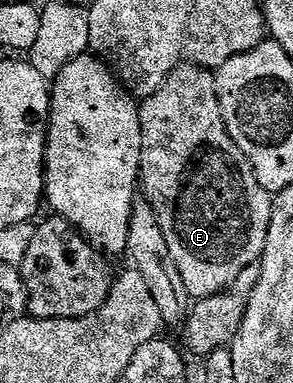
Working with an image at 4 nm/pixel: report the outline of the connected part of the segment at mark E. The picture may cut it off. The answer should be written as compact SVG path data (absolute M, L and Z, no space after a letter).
M182 65L178 69L173 69L168 75L166 82L159 87L151 97L145 98L141 102L138 114L140 115L140 123L142 124L142 168L140 170L140 189L144 194L145 200L149 202L150 207L157 217L158 225L162 228L163 237L167 243L167 249L170 252L170 259L174 264L181 266L182 277L185 277L184 287L187 288L189 296L194 299L211 297L217 293L229 290L233 283L230 277L235 281L238 278L234 276L237 273L242 277L247 272L249 265L251 267L259 264L262 252L266 246L268 239L268 227L272 219L272 207L274 206L272 194L264 187L258 185L256 175L252 171L252 167L248 163L248 159L244 155L244 151L240 151L240 147L234 149L236 143L230 145L233 141L228 135L226 124L222 118L220 111L220 103L216 99L216 83L214 82L214 73L209 69L201 69L198 65Z

